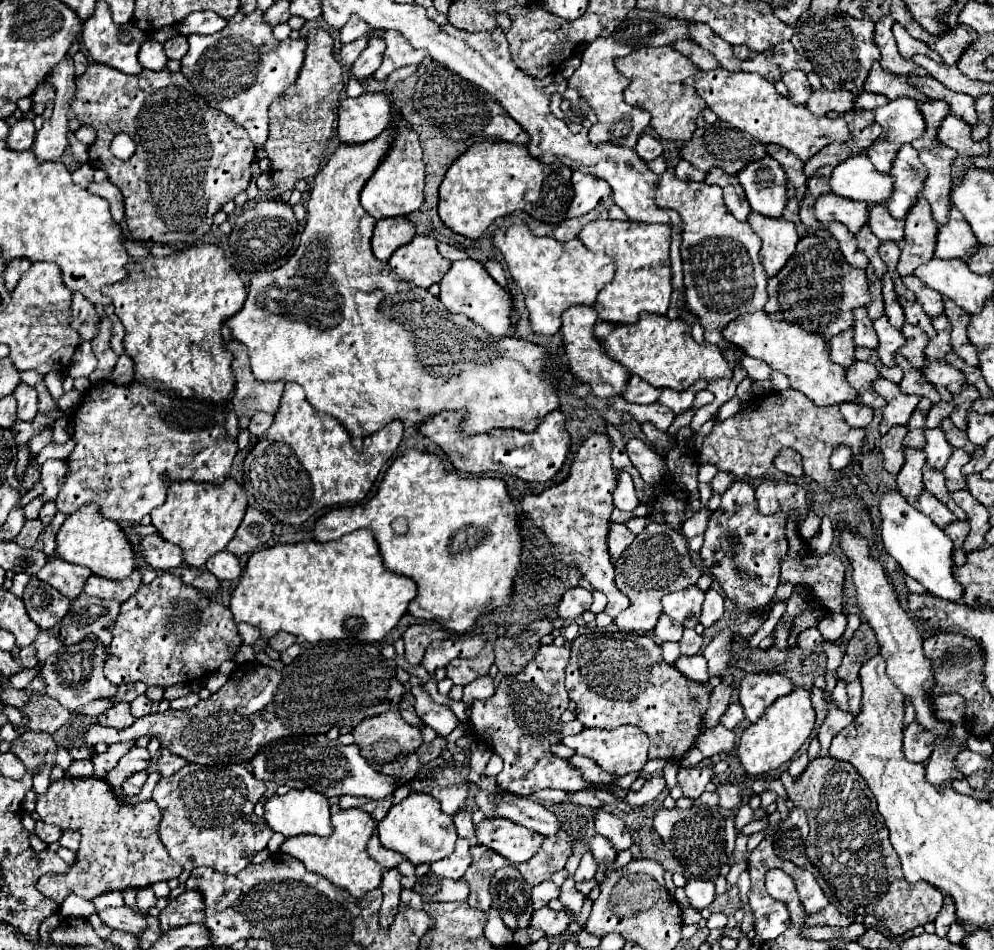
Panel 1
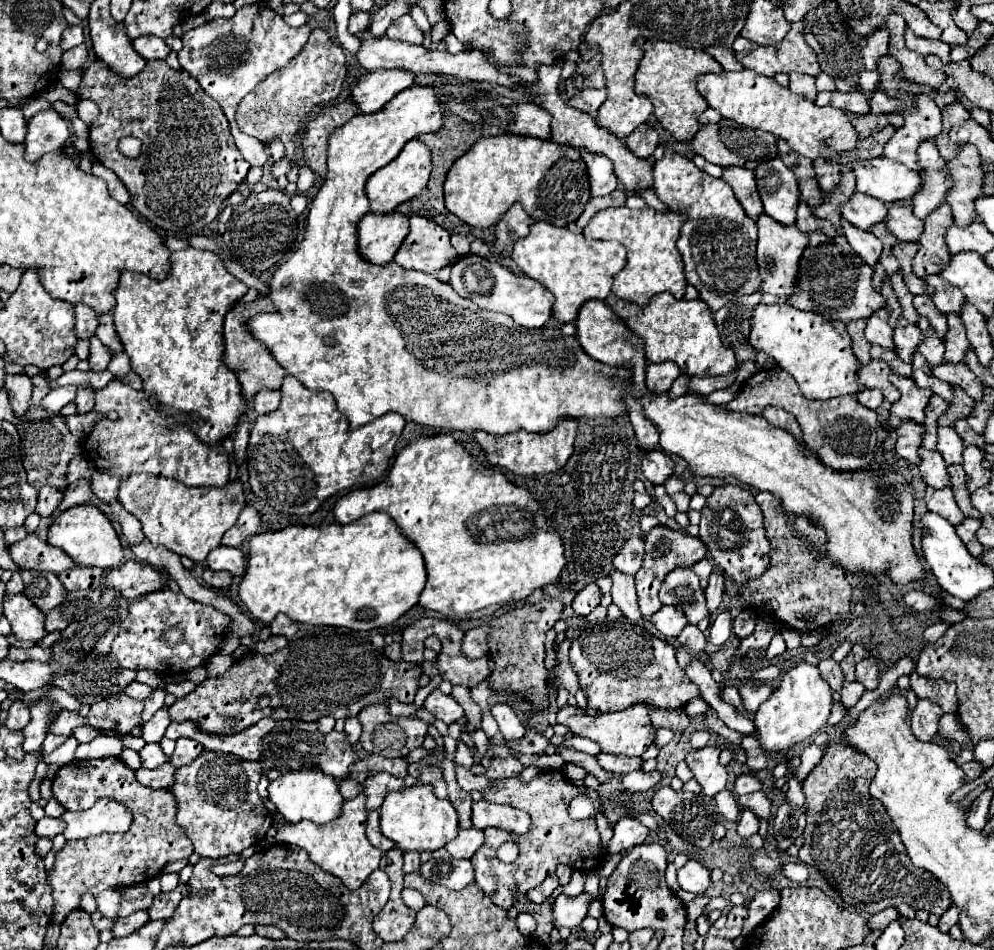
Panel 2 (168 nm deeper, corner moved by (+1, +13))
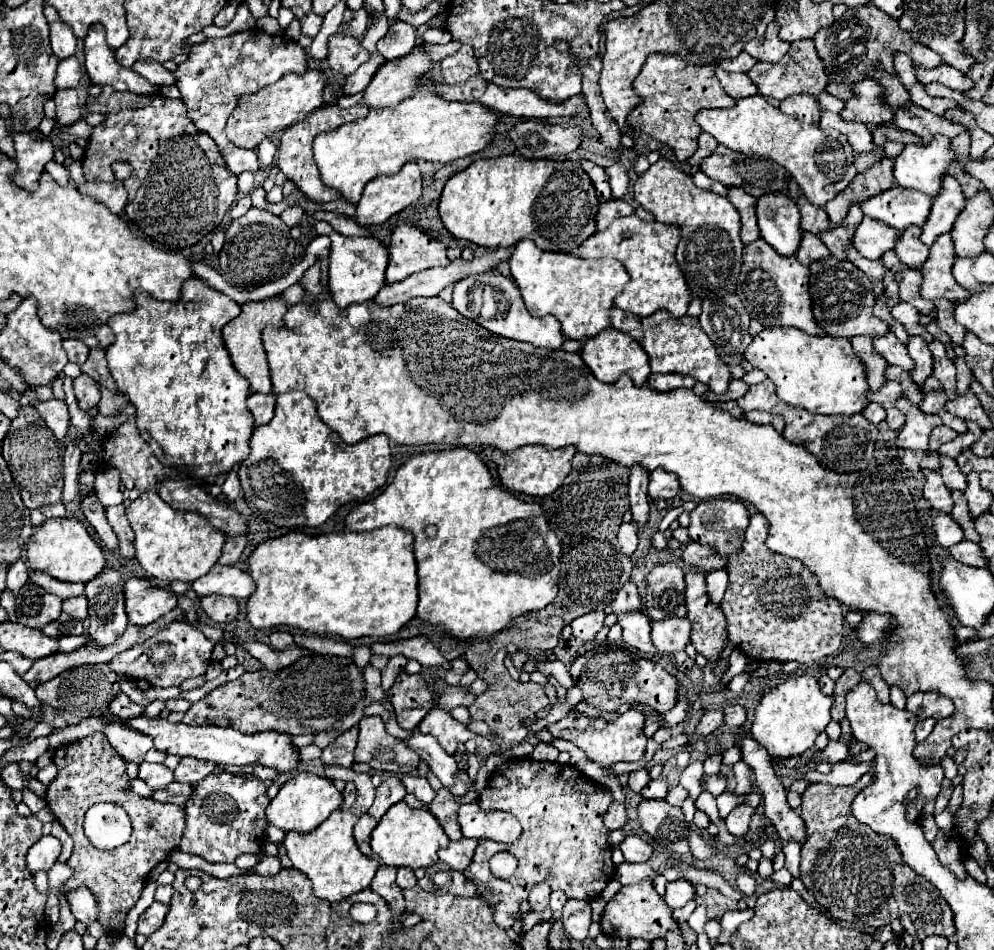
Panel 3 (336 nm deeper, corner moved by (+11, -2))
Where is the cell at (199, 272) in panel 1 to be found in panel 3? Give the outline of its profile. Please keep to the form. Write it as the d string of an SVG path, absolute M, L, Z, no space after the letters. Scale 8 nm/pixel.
M197 276L183 282L177 302L157 302L141 290L135 290L133 302L135 310L115 314L107 320L115 336L113 344L107 348L107 362L117 390L127 394L129 402L137 408L139 432L145 440L151 438L163 448L159 460L165 466L177 466L187 472L187 476L209 480L229 472L249 454L249 438L255 428L247 408L249 382L233 368L221 338L221 328L239 316L241 306Z

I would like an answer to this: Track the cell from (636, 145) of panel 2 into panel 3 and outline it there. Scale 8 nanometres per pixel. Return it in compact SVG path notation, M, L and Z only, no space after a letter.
M621 158L619 162L615 162L613 166L609 166L605 170L607 176L609 176L609 184L611 184L611 190L613 190L613 198L621 198L627 192L631 166L633 166L633 162L629 158Z

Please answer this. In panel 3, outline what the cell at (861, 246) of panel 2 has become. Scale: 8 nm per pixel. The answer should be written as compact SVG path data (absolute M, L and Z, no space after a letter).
M845 246L845 252L847 252L847 260L853 262L859 270L863 270L871 282L881 282L883 280L883 274L885 274L885 268L881 264L881 260L869 260L869 258L863 258L853 246Z

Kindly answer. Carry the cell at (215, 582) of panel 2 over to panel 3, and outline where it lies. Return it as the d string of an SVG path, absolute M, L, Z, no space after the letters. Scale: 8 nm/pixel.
M219 594L203 596L201 598L201 608L217 624L231 622L237 616L237 600L229 598L229 596L219 596Z

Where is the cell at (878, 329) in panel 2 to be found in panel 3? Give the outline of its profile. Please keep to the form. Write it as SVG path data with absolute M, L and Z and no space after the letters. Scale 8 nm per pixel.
M887 332L885 336L877 336L873 338L873 348L879 356L883 356L887 360L887 364L893 366L901 366L903 370L911 370L913 368L913 360L909 358L909 354L905 352L905 344L901 344L893 332Z

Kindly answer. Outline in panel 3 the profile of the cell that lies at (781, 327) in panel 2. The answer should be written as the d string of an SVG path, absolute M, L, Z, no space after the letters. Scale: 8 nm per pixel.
M763 328L745 350L745 360L763 370L775 384L777 396L791 406L801 406L811 414L859 414L867 400L865 368L853 356L849 338L811 336L797 328Z

